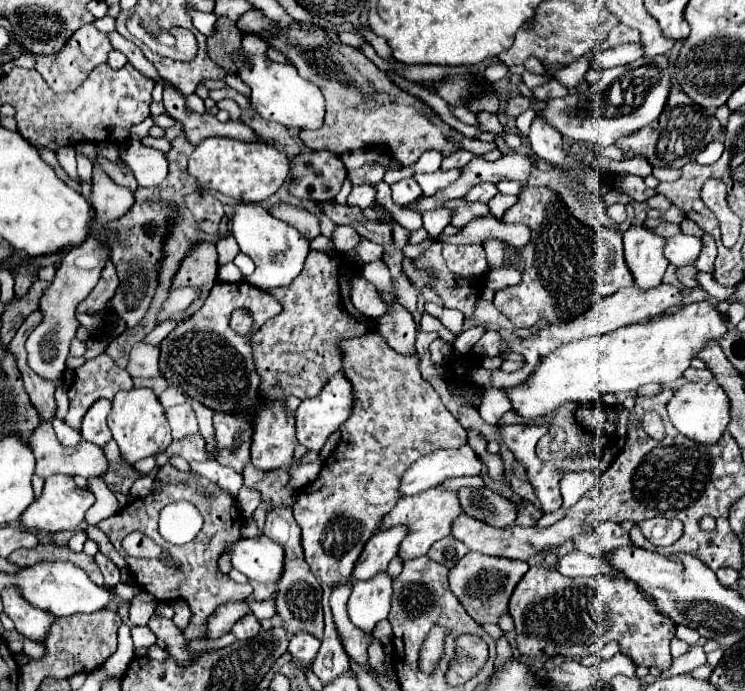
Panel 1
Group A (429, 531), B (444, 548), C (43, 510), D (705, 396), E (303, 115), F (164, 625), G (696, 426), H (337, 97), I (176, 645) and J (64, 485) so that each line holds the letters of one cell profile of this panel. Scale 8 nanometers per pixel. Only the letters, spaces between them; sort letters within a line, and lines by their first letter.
A
B
C J
D G
E
F I
H

